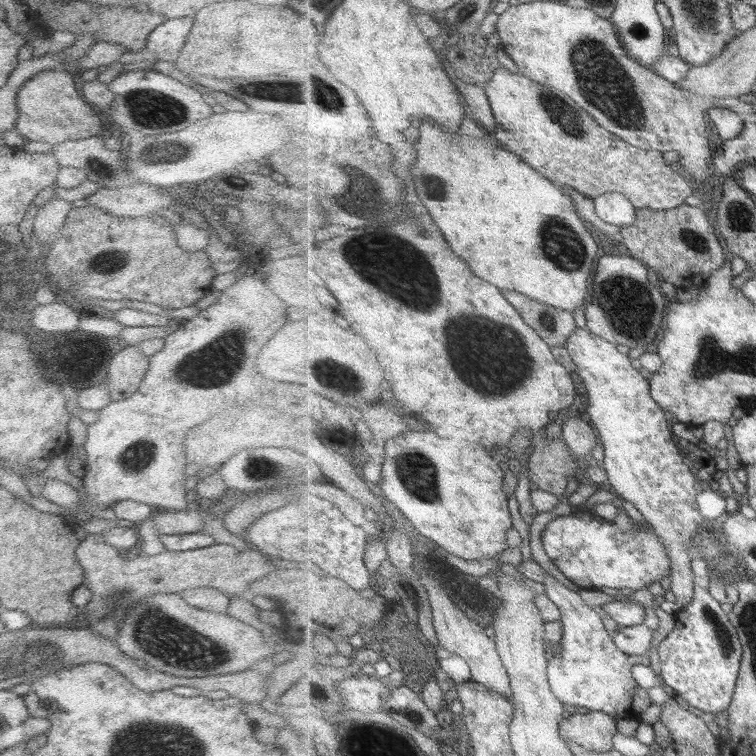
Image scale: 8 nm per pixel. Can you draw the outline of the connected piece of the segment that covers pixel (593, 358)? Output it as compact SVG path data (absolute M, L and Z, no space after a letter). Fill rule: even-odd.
M579 328L565 348L586 387L590 401L587 415L605 447L608 480L618 498L631 502L667 547L672 561L671 589L677 596L676 604L685 609L695 596L695 572L689 547L693 547L694 537L704 531L707 523L697 502L705 486L697 482L691 468L683 462L685 453L671 432L672 419L653 399L650 380L631 364L628 353L621 354L615 344Z

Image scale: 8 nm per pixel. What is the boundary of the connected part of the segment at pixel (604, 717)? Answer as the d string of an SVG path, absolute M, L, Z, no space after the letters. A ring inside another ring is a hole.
M606 712L575 713L560 723L561 736L567 744L575 741L586 750L609 752L614 750L617 718Z

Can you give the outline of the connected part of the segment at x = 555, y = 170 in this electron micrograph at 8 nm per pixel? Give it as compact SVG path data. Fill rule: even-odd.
M499 67L487 82L485 92L497 119L495 138L503 149L518 154L543 176L557 182L559 187L569 190L567 193L571 193L575 198L585 196L595 200L608 192L620 192L625 194L636 208L671 210L684 205L689 196L696 194L691 178L687 178L681 169L675 171L667 165L661 151L642 149L621 140L613 132L601 128L601 125L585 112L585 108L575 104L571 96L551 85L545 86L520 75L519 72L511 74L505 67Z

